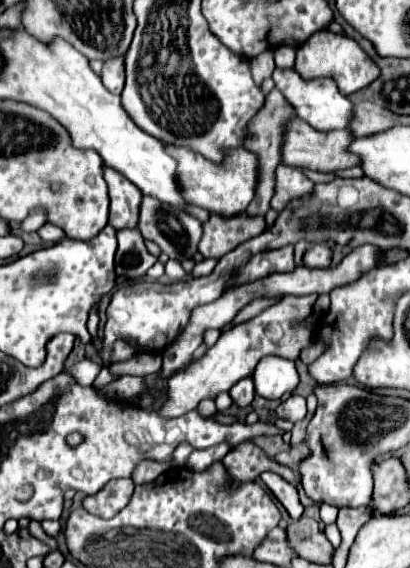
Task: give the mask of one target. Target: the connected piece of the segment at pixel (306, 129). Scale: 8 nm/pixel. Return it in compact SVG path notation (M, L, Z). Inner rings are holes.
M297 116L287 120L287 128L283 130L283 146L281 146L281 162L295 168L309 168L317 172L335 172L341 168L353 168L359 166L359 158L351 152L347 152L347 146L351 144L353 136L351 130L331 130L331 132L319 132L311 128L307 122L299 120Z

